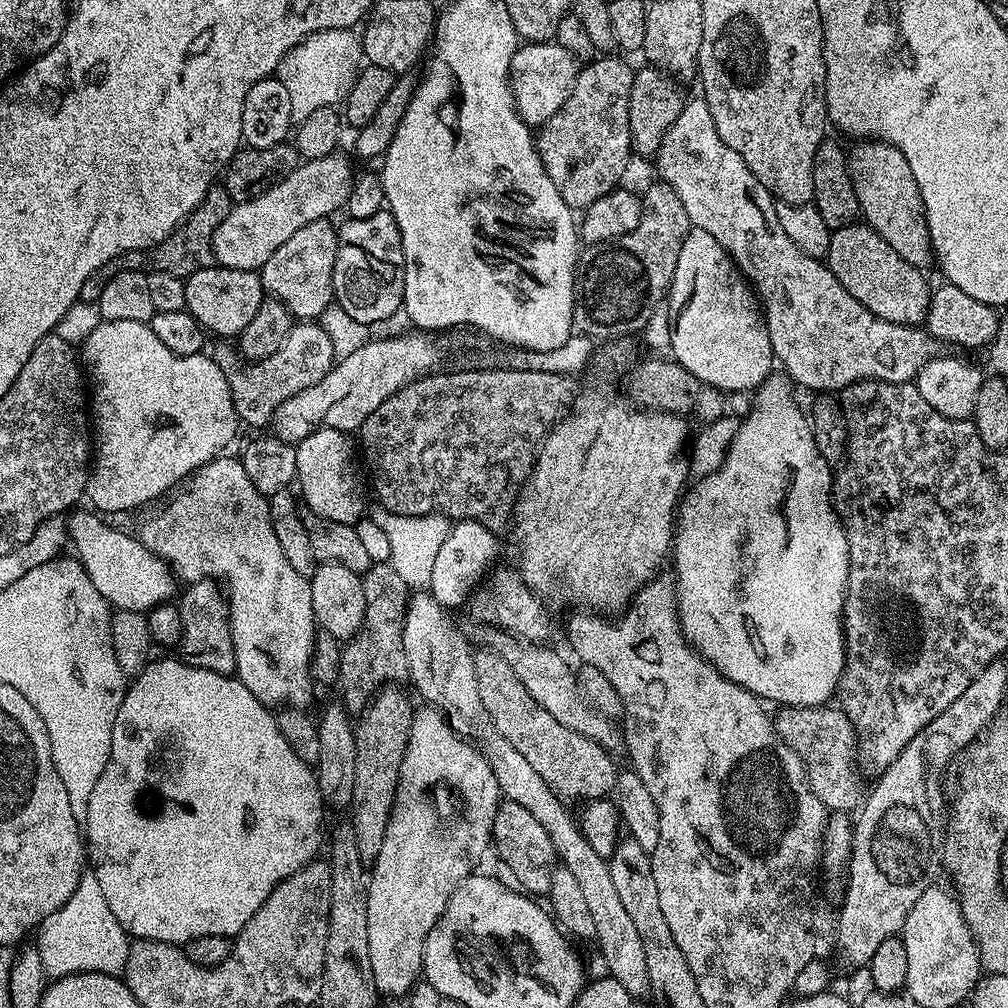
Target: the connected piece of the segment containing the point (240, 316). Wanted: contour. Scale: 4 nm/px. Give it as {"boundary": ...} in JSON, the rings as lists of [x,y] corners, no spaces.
{"boundary":[[[213,266],[190,274],[184,280],[186,302],[185,309],[204,327],[205,333],[212,332],[216,338],[236,338],[258,314],[258,306],[266,299],[266,293],[260,281],[259,271],[230,270]]]}

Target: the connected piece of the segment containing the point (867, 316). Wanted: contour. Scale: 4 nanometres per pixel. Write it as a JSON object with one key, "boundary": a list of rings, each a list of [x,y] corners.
{"boundary":[[[703,98],[689,99],[685,103],[682,114],[674,118],[674,126],[666,130],[654,163],[660,171],[659,179],[678,194],[692,227],[711,234],[728,251],[754,289],[762,305],[764,323],[768,326],[772,355],[793,385],[800,387],[801,384],[812,394],[840,394],[851,384],[863,380],[907,384],[915,381],[920,367],[937,355],[937,341],[927,331],[918,326],[886,322],[870,314],[870,310],[866,310],[866,306],[862,306],[862,302],[858,302],[858,298],[851,296],[842,282],[834,278],[824,260],[810,258],[810,254],[802,254],[802,250],[794,246],[793,240],[778,223],[776,200],[766,186],[754,178],[750,166],[746,166],[746,162],[742,162],[742,158],[738,158],[722,138],[718,138],[714,118],[710,118],[710,106]]]}

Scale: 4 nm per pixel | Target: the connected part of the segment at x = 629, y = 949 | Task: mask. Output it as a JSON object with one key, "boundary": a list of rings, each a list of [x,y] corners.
{"boundary":[[[416,590],[411,593],[408,609],[404,611],[404,625],[402,626],[402,646],[408,663],[410,684],[416,687],[416,692],[424,699],[421,701],[425,705],[431,706],[442,713],[444,719],[447,720],[448,725],[454,731],[463,736],[465,741],[475,744],[480,749],[480,753],[490,762],[490,770],[498,782],[501,797],[504,800],[518,802],[518,806],[530,810],[530,814],[534,814],[534,818],[538,818],[538,822],[542,822],[542,830],[546,830],[550,842],[556,847],[556,855],[559,861],[570,870],[571,874],[574,874],[584,899],[587,901],[587,909],[591,911],[591,918],[593,918],[594,927],[597,931],[594,940],[596,944],[600,943],[600,956],[604,959],[605,966],[612,971],[609,972],[611,979],[622,982],[622,986],[626,986],[626,990],[630,990],[630,994],[641,998],[647,997],[649,995],[650,974],[646,974],[646,954],[642,947],[642,937],[638,935],[638,929],[634,927],[629,912],[624,909],[622,901],[618,898],[614,882],[610,879],[607,859],[600,856],[598,850],[594,850],[594,846],[590,846],[590,842],[586,842],[584,833],[580,831],[577,821],[574,818],[572,820],[563,805],[565,803],[544,781],[542,774],[538,774],[538,770],[534,770],[534,766],[530,766],[530,762],[526,762],[525,756],[519,750],[514,750],[514,746],[510,746],[510,742],[506,742],[506,738],[502,738],[502,734],[498,734],[486,706],[482,706],[482,698],[478,698],[476,656],[474,655],[473,645],[462,631],[462,628],[459,628],[448,616],[451,616],[449,609],[441,606],[433,598],[431,592]]]}

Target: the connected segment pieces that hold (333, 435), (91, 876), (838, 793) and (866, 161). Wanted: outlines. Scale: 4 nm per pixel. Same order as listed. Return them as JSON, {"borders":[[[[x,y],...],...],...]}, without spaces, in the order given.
{"borders":[[[[323,428],[304,439],[298,446],[297,485],[302,490],[301,499],[313,515],[334,522],[355,525],[364,516],[365,500],[360,497],[358,460],[354,458],[356,448],[353,439],[342,431]]],[[[91,870],[81,876],[74,894],[54,914],[47,916],[40,925],[40,937],[34,941],[38,958],[42,958],[42,970],[45,977],[61,980],[70,974],[97,972],[120,976],[126,966],[130,947],[130,937],[124,931],[118,918],[110,914],[106,898],[98,886],[98,878]]],[[[836,706],[819,708],[781,707],[774,716],[776,733],[802,758],[814,794],[825,808],[836,814],[852,814],[861,807],[866,796],[866,788],[860,785],[856,773],[858,764],[858,733],[854,726]]],[[[864,138],[847,149],[848,173],[858,198],[863,223],[873,228],[878,238],[884,239],[899,256],[906,258],[910,266],[921,270],[933,267],[932,243],[926,226],[926,214],[922,206],[922,194],[918,194],[918,182],[914,182],[914,170],[906,162],[902,150],[885,140]]]]}

